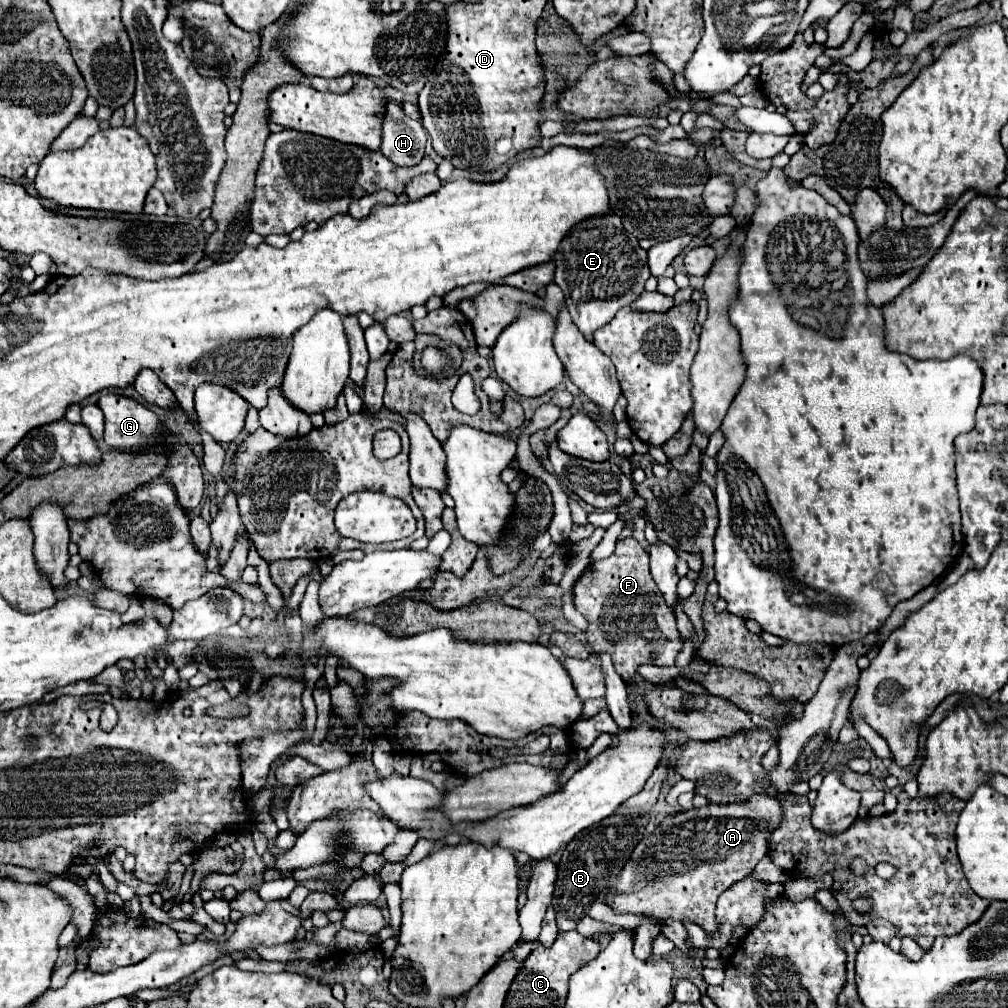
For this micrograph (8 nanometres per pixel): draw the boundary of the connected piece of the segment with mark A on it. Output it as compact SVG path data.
M756 794L742 804L706 804L698 810L690 808L666 816L652 834L638 842L618 882L608 888L606 904L616 914L638 914L656 922L668 918L680 922L688 920L706 932L716 932L718 922L714 908L718 896L746 878L768 854L766 838L780 822L780 802L766 794Z

